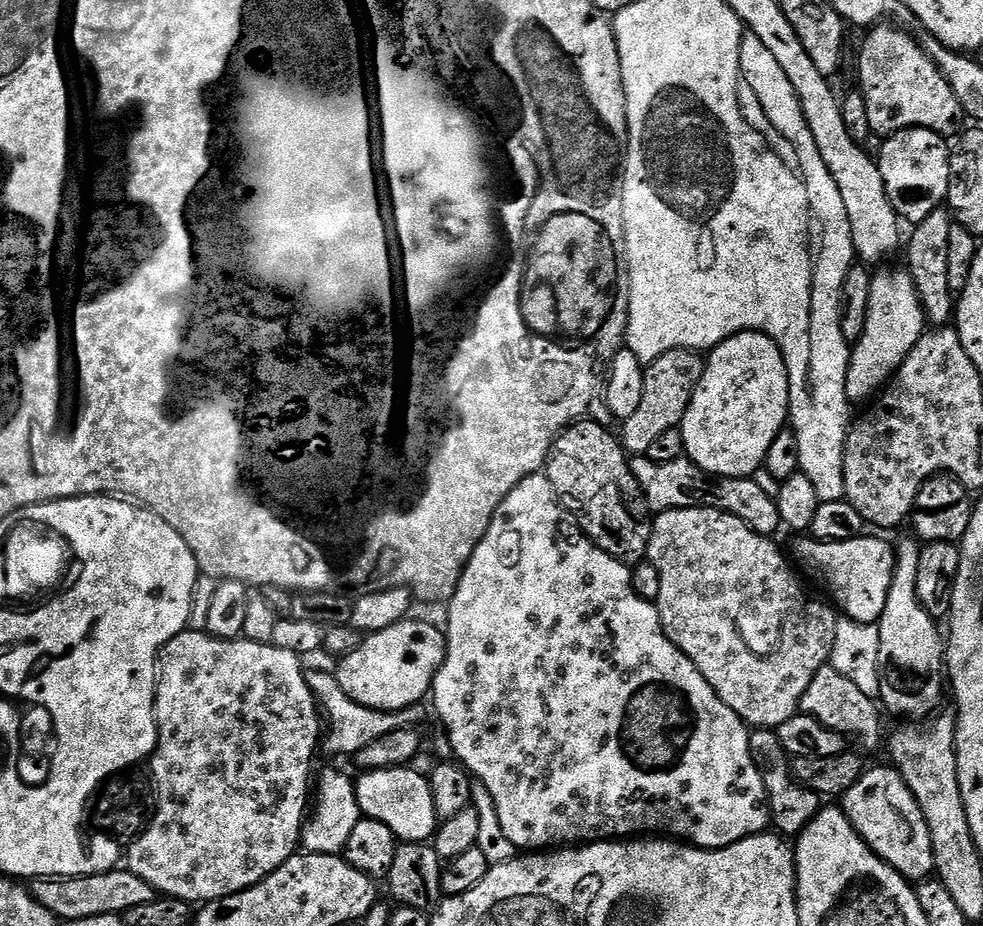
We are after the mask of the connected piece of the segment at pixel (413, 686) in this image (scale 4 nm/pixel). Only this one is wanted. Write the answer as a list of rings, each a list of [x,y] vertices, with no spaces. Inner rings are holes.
[[[412,619],[365,635],[362,646],[339,661],[340,669],[334,675],[351,700],[375,712],[404,712],[431,693],[434,678],[444,665],[446,636],[434,625]]]

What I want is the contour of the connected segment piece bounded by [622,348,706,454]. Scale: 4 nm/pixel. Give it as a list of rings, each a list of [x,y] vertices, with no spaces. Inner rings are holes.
[[[675,348],[666,354],[662,354],[657,360],[652,361],[644,369],[644,393],[642,394],[642,402],[638,406],[638,410],[634,410],[634,414],[630,414],[628,420],[623,421],[624,436],[622,435],[622,443],[625,452],[629,454],[646,454],[650,450],[651,444],[665,430],[671,428],[679,428],[686,410],[692,401],[694,390],[698,386],[698,382],[704,373],[705,357],[699,351],[690,348]]]

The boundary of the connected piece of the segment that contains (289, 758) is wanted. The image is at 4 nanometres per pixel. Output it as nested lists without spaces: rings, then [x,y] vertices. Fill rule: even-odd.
[[[192,631],[179,632],[160,651],[156,682],[158,735],[156,751],[150,757],[150,765],[152,764],[150,779],[156,790],[156,813],[152,815],[152,821],[148,823],[147,828],[129,843],[132,844],[129,848],[126,848],[126,868],[127,871],[133,872],[156,889],[157,893],[187,900],[193,906],[200,906],[209,900],[233,896],[235,892],[240,892],[243,888],[262,882],[271,872],[278,870],[278,866],[286,863],[291,856],[297,855],[302,844],[306,813],[310,808],[310,785],[314,780],[312,755],[316,752],[316,743],[319,740],[321,743],[322,740],[322,716],[318,711],[316,695],[308,685],[306,668],[300,665],[303,663],[296,653],[282,650],[273,643],[263,644],[243,638],[219,640],[216,636],[208,635],[207,631]]]

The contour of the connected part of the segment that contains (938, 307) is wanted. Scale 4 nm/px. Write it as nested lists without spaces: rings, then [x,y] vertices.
[[[947,207],[935,208],[927,218],[911,229],[912,237],[907,237],[908,264],[906,271],[912,275],[914,286],[918,290],[920,305],[924,307],[927,323],[932,326],[944,326],[954,316],[954,294],[948,280],[947,251],[950,250],[950,230],[954,220]]]

